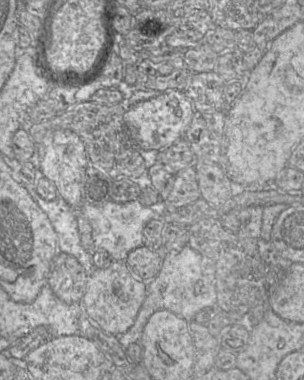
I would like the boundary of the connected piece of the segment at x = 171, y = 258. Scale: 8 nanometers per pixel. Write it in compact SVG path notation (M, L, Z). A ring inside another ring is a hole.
M188 244L180 251L163 253L163 260L157 276L148 283L146 298L134 324L123 334L116 336L125 349L140 342L144 327L150 316L159 310L169 310L186 321L193 321L203 308L217 307L216 264Z

